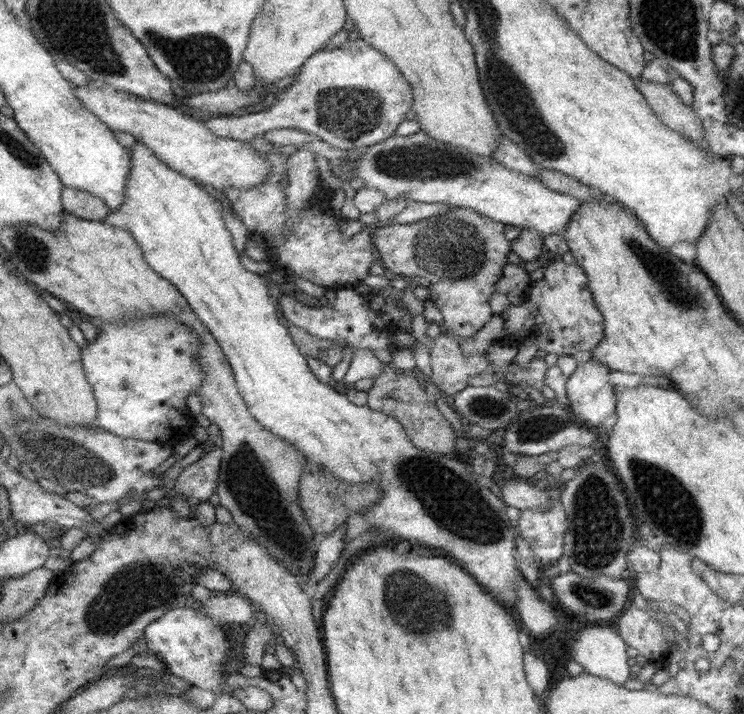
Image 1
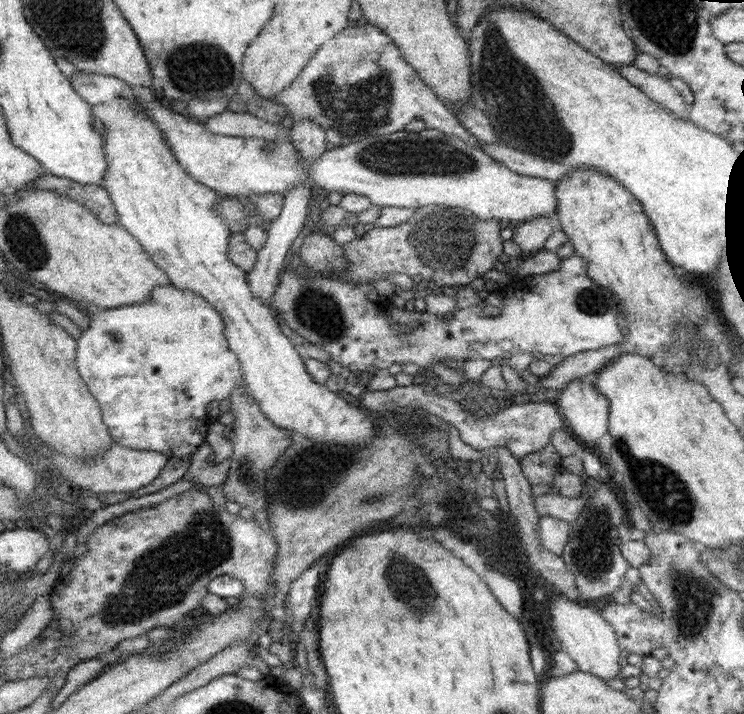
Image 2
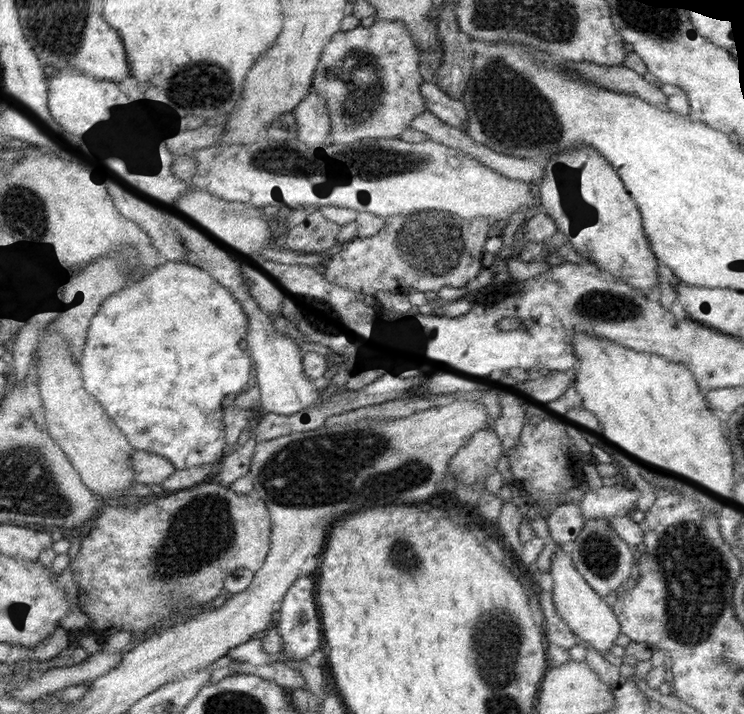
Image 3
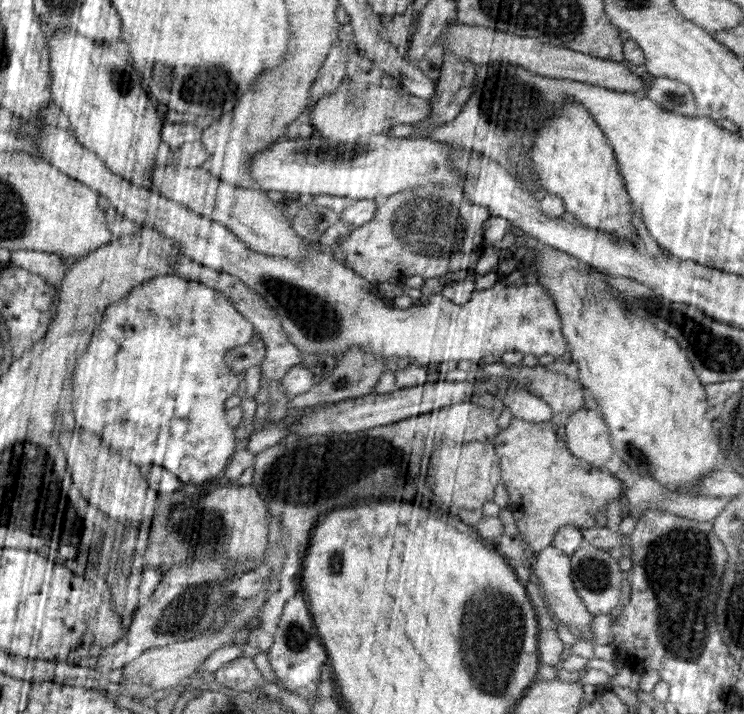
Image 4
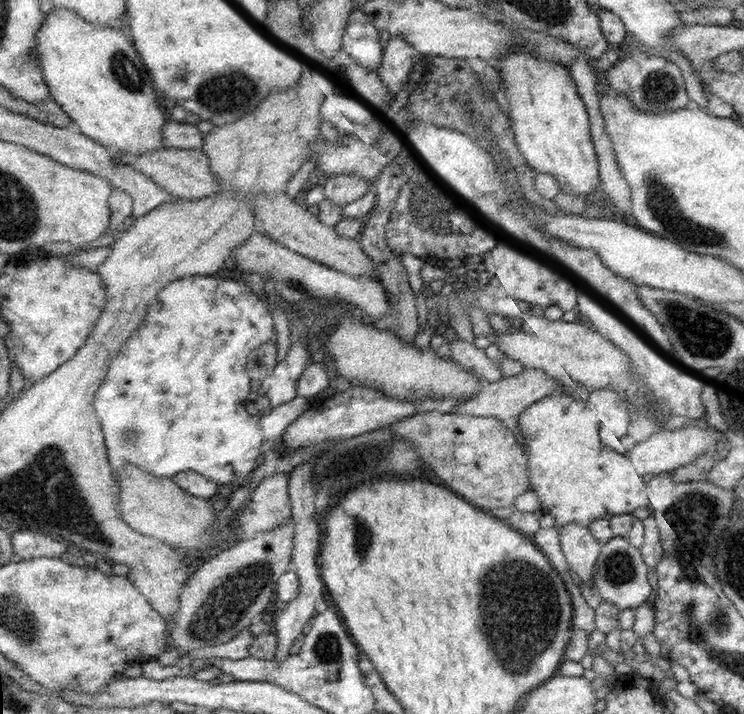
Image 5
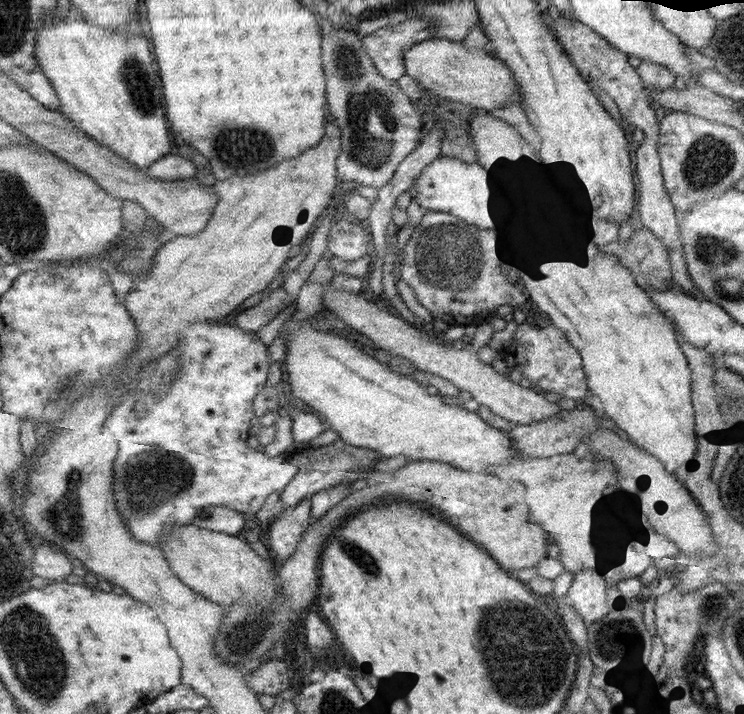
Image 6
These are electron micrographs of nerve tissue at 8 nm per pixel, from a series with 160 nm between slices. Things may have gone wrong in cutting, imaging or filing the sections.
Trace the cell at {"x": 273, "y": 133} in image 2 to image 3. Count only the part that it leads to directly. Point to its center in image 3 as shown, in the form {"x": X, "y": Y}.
{"x": 204, "y": 136}

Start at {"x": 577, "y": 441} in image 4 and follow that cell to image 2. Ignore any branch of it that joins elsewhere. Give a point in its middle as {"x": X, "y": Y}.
{"x": 583, "y": 409}

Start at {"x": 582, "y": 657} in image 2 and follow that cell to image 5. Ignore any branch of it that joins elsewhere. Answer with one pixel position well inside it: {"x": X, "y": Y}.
{"x": 580, "y": 550}

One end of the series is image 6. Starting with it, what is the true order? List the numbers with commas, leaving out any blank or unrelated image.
6, 5, 4, 3, 2, 1

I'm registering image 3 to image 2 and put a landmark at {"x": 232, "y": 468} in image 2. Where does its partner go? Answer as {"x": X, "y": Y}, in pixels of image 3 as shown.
{"x": 235, "y": 462}

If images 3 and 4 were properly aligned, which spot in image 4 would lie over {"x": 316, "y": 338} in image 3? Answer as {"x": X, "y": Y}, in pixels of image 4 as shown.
{"x": 310, "y": 349}

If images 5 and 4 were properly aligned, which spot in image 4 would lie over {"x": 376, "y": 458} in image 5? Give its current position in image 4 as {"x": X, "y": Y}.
{"x": 350, "y": 463}

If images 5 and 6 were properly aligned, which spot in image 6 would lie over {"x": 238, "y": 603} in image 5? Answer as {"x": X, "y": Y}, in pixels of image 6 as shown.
{"x": 249, "y": 641}

